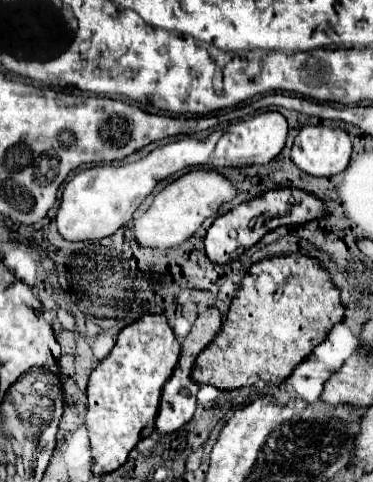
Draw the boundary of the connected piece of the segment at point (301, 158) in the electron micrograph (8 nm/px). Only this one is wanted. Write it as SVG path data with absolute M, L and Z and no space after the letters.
M305 125L295 137L293 163L315 177L341 173L351 157L351 139L347 131L325 125Z

